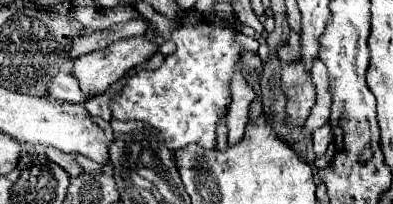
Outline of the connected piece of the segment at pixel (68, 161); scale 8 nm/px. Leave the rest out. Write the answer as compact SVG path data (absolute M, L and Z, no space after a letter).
M45 148L45 156L51 160L51 162L55 162L55 164L59 164L71 178L77 178L79 174L83 174L85 172L85 168L79 164L79 154L65 154L65 152L61 152L61 150L55 150L55 148Z

